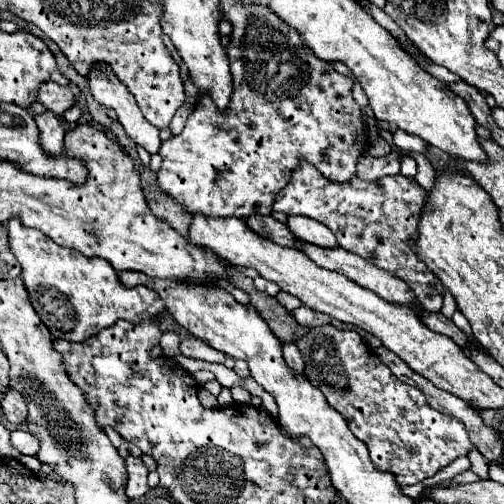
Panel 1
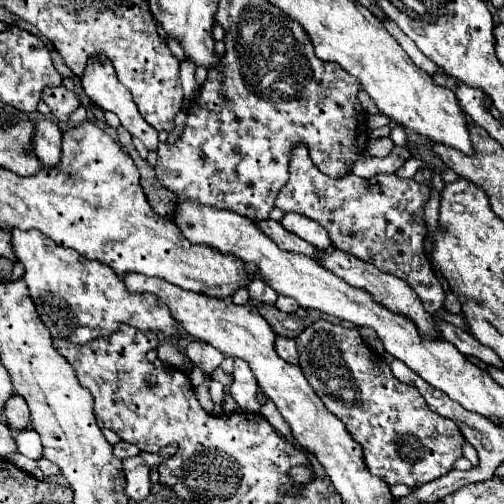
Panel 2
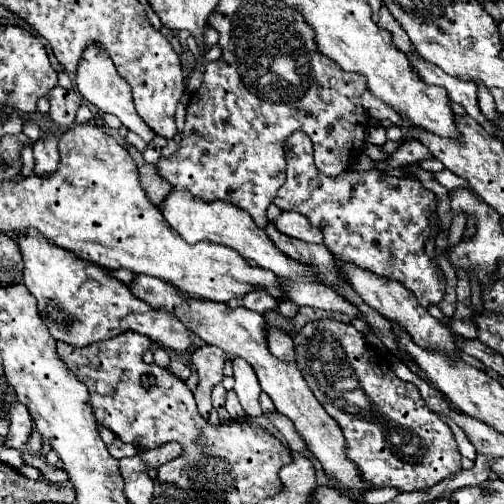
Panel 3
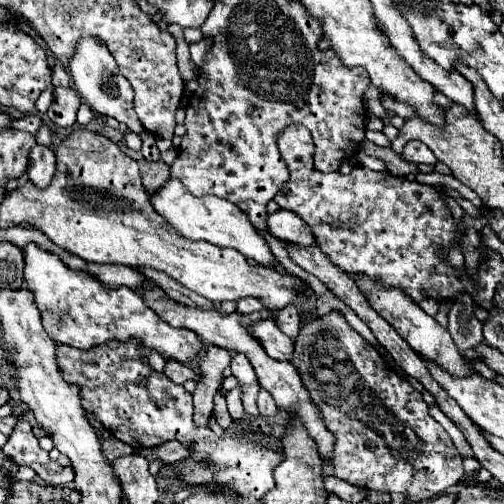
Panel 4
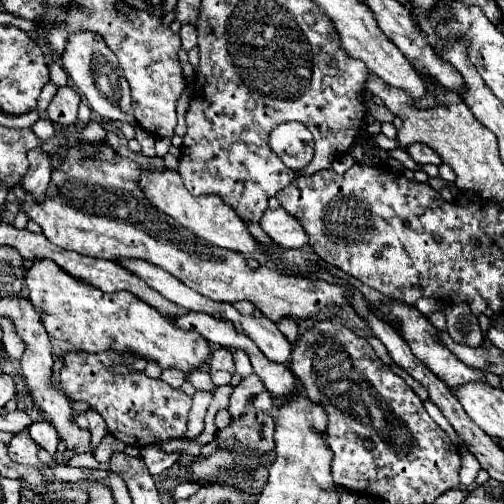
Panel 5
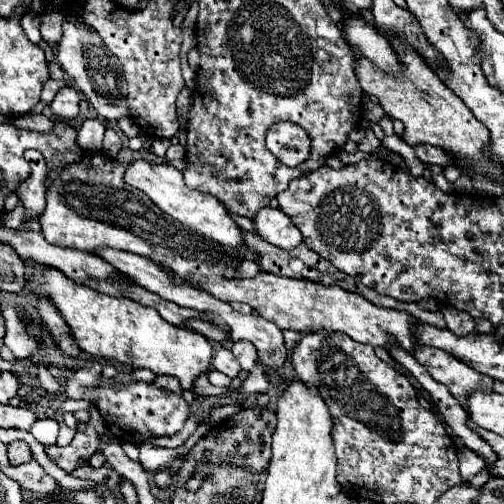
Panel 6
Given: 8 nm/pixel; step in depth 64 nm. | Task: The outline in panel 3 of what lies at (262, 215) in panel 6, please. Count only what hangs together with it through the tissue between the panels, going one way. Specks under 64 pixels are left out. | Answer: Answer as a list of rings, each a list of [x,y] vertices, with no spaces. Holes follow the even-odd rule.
[[[282,212],[274,222],[278,232],[302,240],[302,242],[312,242],[312,244],[322,244],[320,240],[320,232],[316,232],[316,228],[312,228],[312,224],[308,220],[304,220],[304,216],[300,216],[298,212]]]

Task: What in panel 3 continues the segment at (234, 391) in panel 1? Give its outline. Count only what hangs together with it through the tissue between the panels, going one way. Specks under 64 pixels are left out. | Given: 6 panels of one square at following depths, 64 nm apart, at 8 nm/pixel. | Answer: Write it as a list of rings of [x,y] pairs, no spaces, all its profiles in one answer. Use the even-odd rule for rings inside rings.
[[[234,358],[232,360],[232,368],[234,368],[234,390],[238,392],[238,400],[246,412],[246,416],[262,416],[260,404],[258,404],[258,396],[260,396],[260,384],[258,378],[252,370],[252,366],[244,360],[244,358]]]

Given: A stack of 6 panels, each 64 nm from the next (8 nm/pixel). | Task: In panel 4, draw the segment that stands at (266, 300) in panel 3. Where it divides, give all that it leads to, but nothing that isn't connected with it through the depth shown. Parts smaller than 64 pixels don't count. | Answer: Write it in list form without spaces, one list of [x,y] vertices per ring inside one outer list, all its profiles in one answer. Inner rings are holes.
[[[242,298],[236,302],[236,310],[240,314],[252,314],[252,312],[262,312],[264,306],[260,306],[260,302],[256,298]]]

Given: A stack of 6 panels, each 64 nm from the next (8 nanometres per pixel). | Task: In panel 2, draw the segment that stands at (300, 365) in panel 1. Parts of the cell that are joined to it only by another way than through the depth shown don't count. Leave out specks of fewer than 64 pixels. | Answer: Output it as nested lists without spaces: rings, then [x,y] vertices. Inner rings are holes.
[[[276,336],[274,350],[278,352],[278,356],[280,356],[280,358],[288,360],[290,364],[298,364],[298,352],[296,352],[296,346],[294,346],[294,340],[292,340],[292,338]]]

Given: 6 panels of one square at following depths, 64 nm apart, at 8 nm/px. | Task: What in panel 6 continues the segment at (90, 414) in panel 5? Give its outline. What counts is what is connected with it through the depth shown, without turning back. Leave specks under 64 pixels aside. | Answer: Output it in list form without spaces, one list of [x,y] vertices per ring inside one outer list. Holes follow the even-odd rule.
[[[94,406],[90,408],[90,414],[92,420],[88,428],[84,432],[76,432],[74,440],[68,446],[46,446],[46,456],[66,472],[76,470],[80,462],[88,462],[90,456],[96,452],[96,444],[100,444],[100,434],[106,432],[106,424]]]

